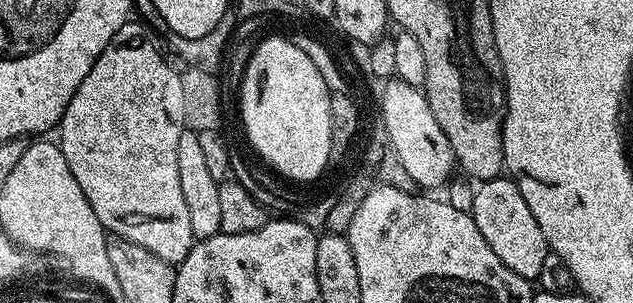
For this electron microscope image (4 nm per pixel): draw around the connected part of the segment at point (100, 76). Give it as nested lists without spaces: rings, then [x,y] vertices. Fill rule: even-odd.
[[[135,21],[125,23],[122,30],[113,37],[112,44],[100,54],[98,61],[94,61],[90,73],[86,73],[86,81],[82,81],[82,85],[78,85],[74,97],[70,97],[70,105],[66,105],[66,113],[60,118],[58,124],[58,132],[60,131],[58,146],[66,157],[66,165],[70,165],[70,173],[74,173],[74,181],[78,181],[78,185],[82,185],[82,193],[86,193],[86,201],[90,201],[90,205],[94,209],[98,221],[104,226],[105,232],[122,239],[129,239],[134,245],[142,245],[142,249],[150,249],[150,253],[162,257],[162,261],[173,265],[182,262],[186,253],[190,253],[194,242],[194,236],[190,229],[190,212],[186,209],[186,200],[182,197],[182,185],[178,182],[178,137],[182,137],[185,129],[186,100],[182,89],[181,72],[175,71],[164,60],[163,53],[148,40],[143,25],[135,23]]]

